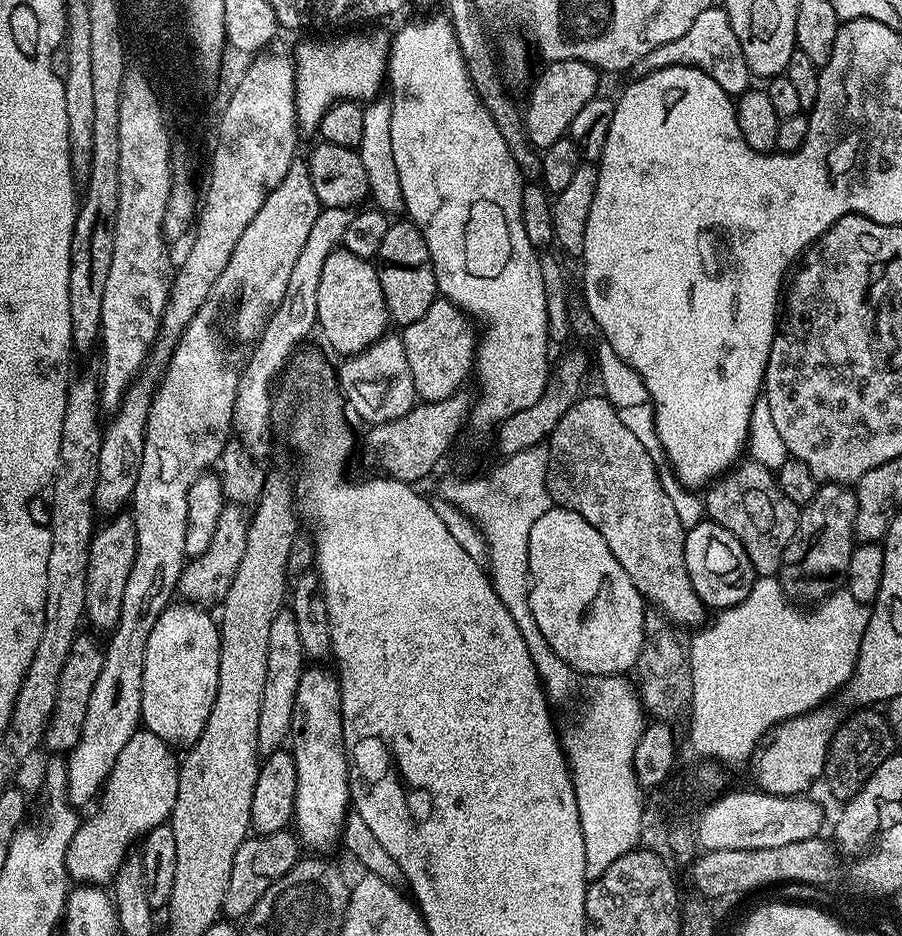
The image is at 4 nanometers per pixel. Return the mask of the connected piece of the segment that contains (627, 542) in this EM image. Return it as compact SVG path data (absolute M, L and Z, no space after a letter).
M581 395L575 406L566 410L566 414L562 414L562 418L556 423L556 428L546 443L548 445L548 492L552 495L553 505L574 510L578 515L584 516L586 522L590 522L596 527L598 534L602 534L602 538L606 538L606 546L610 546L614 558L618 558L618 562L622 562L622 570L626 570L626 574L630 574L630 582L634 582L634 586L644 595L645 601L651 607L653 604L664 615L661 617L667 618L672 624L679 626L703 625L706 620L704 617L706 605L698 598L698 594L690 582L690 574L686 574L686 566L684 565L684 534L686 529L678 522L678 514L674 514L674 502L670 502L670 498L662 486L657 461L650 458L646 446L642 446L642 442L638 442L638 438L634 438L634 433L623 424L617 408L603 395Z

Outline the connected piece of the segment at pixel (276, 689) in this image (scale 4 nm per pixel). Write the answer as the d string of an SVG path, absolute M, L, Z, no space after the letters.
M291 611L279 612L270 622L270 646L268 647L268 669L266 690L262 694L262 718L258 718L258 746L261 753L277 751L280 744L292 735L294 702L298 694L298 682L306 667L306 655L299 641L298 626Z

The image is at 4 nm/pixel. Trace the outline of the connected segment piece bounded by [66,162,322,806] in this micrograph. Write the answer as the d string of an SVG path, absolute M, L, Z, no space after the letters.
M307 163L292 164L286 178L282 178L279 186L273 188L262 210L258 210L250 226L246 226L242 238L238 238L238 246L234 246L230 262L226 262L226 270L218 274L218 282L214 282L208 300L198 310L198 314L194 314L194 318L188 323L167 357L168 369L160 380L160 389L155 389L148 411L148 429L144 435L140 469L130 501L130 515L135 519L138 534L134 567L130 570L130 579L126 581L126 594L122 594L122 614L111 633L112 641L107 641L106 644L102 674L98 674L98 682L94 684L94 690L90 694L90 706L86 708L86 722L82 722L82 734L66 756L66 799L73 806L88 804L101 795L122 748L141 727L142 670L146 658L146 642L150 642L150 630L154 630L154 622L158 622L161 614L173 603L178 592L180 576L184 573L190 486L197 476L211 469L208 467L212 463L215 465L219 461L229 447L228 435L232 432L232 426L234 430L233 412L239 382L235 371L228 372L228 364L224 361L224 348L216 337L216 319L219 318L224 304L236 300L236 313L232 316L232 324L236 327L237 334L249 342L257 339L286 294L290 270L294 270L294 262L298 254L302 254L302 246L306 246L306 237L310 235L314 218L318 218L321 207L318 194L314 194L314 186L310 182Z

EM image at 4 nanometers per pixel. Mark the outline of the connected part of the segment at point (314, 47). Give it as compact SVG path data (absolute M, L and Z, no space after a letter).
M340 36L337 40L308 40L296 48L296 122L301 129L315 129L320 123L322 114L330 110L332 104L339 100L368 102L377 95L376 92L386 80L388 70L388 53L390 40L384 36Z

